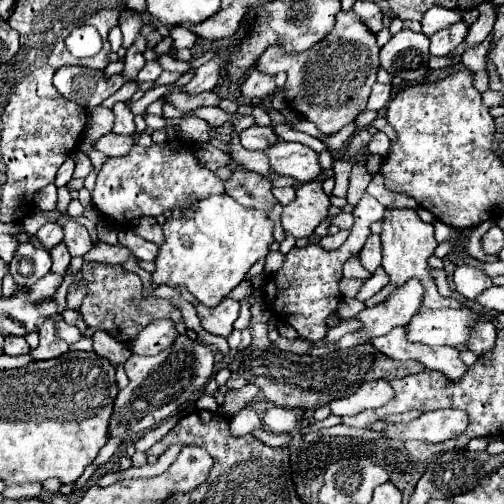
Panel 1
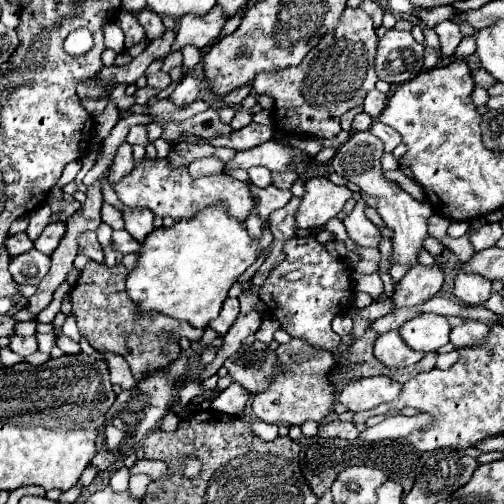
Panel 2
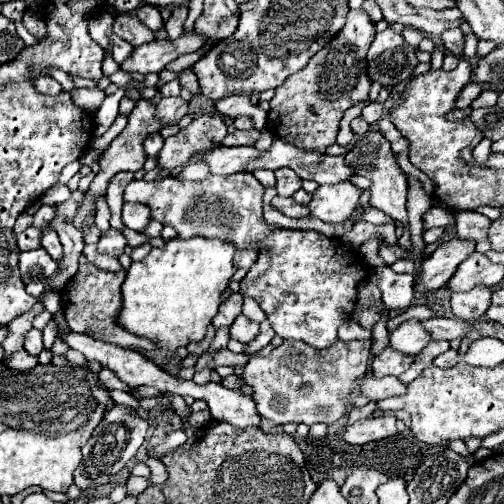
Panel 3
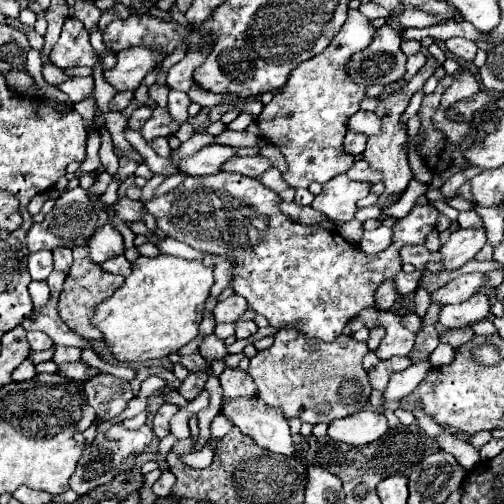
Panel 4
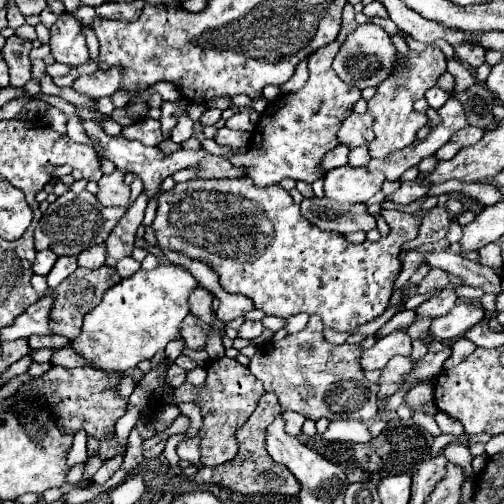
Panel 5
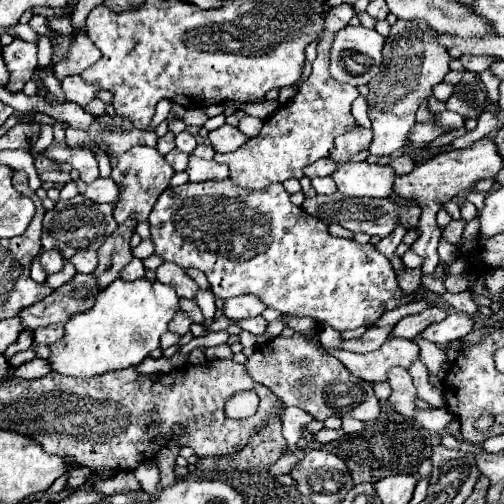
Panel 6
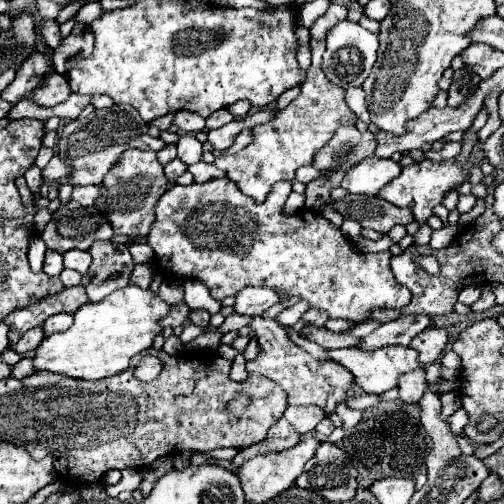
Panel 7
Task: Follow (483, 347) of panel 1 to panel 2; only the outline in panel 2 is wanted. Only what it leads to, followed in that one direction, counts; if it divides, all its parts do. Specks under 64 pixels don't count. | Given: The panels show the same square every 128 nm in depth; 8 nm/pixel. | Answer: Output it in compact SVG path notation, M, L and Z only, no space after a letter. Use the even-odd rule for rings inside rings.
M466 320L462 326L452 328L450 332L450 342L456 348L468 348L474 346L478 342L484 340L484 336L488 336L490 326L484 322L476 322L476 320Z

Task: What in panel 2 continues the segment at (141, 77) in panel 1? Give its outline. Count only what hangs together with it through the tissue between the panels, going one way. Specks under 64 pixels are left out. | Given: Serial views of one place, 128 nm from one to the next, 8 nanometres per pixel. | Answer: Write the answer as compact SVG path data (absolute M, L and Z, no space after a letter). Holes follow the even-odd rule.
M156 72L156 74L150 74L148 76L148 86L154 86L154 88L160 88L160 90L164 90L166 86L170 86L170 82L172 82L172 78L166 74L166 72Z

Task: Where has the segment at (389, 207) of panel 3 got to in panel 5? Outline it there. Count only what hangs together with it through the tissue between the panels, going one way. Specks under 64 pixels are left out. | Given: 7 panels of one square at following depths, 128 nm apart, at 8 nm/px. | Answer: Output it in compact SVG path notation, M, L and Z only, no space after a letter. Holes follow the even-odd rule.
M426 46L422 52L410 52L410 56L398 56L396 72L376 88L376 96L368 100L368 112L374 116L376 138L368 146L372 158L388 158L392 152L410 146L416 140L416 132L426 124L426 116L414 112L414 102L424 98L424 92L436 84L446 72L446 58L438 46Z

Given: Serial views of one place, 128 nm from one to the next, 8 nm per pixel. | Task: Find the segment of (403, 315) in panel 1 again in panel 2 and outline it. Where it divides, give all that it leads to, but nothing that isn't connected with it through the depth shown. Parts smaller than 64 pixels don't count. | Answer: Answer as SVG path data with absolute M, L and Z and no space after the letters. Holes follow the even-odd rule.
M416 264L416 268L410 268L398 282L396 292L392 294L392 310L410 308L430 300L442 288L442 282L444 274L440 270L440 264L434 264L430 268Z

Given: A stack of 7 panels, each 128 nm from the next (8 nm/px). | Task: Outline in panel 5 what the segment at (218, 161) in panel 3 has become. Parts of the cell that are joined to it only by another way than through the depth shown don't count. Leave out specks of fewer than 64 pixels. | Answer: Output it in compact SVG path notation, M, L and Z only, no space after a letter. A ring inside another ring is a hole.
M82 120L82 122L84 122L86 134L88 134L90 138L100 140L100 144L102 144L102 148L104 148L104 156L106 156L108 160L112 160L118 170L128 170L128 172L138 174L138 176L142 178L144 188L146 188L146 192L148 192L150 198L158 192L160 182L162 182L166 176L170 176L170 172L182 170L182 168L196 168L196 166L200 166L200 162L202 162L202 160L206 158L206 154L208 154L204 148L198 148L198 150L184 150L184 148L180 148L178 152L166 156L164 152L160 152L160 148L144 146L144 144L140 144L138 140L124 140L124 138L108 136L108 134L100 128L100 124L96 124L96 122L92 122L92 120Z

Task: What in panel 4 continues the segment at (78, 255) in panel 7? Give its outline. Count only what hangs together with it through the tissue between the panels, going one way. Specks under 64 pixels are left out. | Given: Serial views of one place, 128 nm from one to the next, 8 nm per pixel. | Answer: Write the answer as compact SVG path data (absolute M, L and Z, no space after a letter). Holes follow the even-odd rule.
M106 224L90 238L90 258L100 264L102 260L108 260L112 256L124 254L124 238L122 234L112 226Z

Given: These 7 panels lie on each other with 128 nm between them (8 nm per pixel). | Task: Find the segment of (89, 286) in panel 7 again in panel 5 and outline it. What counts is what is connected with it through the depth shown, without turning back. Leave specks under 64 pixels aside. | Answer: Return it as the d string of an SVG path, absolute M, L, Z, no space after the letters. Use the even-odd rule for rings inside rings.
M142 192L136 198L136 202L128 208L128 212L120 218L116 228L110 232L110 236L106 240L106 248L108 248L106 264L108 266L114 266L120 258L130 256L130 252L134 248L134 238L136 238L138 226L142 224L142 218L144 218L146 204L148 204L148 194Z

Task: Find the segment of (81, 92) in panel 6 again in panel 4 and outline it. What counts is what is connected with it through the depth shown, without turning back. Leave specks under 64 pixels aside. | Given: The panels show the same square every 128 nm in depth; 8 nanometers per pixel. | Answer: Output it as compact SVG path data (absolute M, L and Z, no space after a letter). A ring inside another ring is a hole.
M134 46L128 50L122 50L116 54L118 62L114 70L104 72L104 78L118 90L136 90L144 76L152 72L156 66L164 62L168 54L156 48L146 48L146 46Z

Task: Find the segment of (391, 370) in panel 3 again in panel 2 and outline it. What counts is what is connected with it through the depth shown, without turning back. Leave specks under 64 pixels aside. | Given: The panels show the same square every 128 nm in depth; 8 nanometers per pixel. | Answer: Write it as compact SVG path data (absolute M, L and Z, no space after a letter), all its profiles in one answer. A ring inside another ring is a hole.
M390 330L382 336L378 336L374 354L378 356L378 360L382 364L386 364L390 368L406 368L424 358L424 352L416 352L404 344L398 330Z

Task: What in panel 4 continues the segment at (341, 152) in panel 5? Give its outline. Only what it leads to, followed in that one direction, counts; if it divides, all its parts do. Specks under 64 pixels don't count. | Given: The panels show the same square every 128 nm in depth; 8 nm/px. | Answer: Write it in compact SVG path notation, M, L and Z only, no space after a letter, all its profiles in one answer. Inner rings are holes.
M348 130L346 140L344 140L344 150L346 150L348 154L352 154L352 156L358 156L358 154L364 152L366 140L368 140L368 138L364 138L362 132L352 132L352 130Z

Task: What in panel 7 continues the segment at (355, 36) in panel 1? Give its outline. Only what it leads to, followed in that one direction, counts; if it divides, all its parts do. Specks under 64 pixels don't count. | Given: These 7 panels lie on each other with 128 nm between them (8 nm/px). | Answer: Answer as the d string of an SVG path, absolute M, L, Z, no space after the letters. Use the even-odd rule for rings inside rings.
M330 4L324 16L320 16L310 28L312 36L312 66L306 80L300 86L300 96L292 100L280 114L276 112L274 120L254 128L254 142L236 154L216 156L214 164L226 172L226 176L238 184L238 188L252 196L256 202L264 200L270 186L278 180L294 180L294 174L300 166L312 164L314 154L330 142L334 132L340 126L356 126L356 114L348 108L344 88L332 84L322 72L322 54L326 44L326 34L334 24L346 18L346 8L340 4Z

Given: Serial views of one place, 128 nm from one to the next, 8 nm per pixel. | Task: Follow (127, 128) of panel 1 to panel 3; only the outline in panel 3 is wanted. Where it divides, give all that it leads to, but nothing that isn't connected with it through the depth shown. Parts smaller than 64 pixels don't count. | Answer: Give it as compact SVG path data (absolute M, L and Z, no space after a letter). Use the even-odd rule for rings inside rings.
M160 134L148 136L148 138L144 140L144 152L146 152L148 156L158 156L158 152L160 152L162 144L164 144L164 140L162 140L162 136L160 136Z

